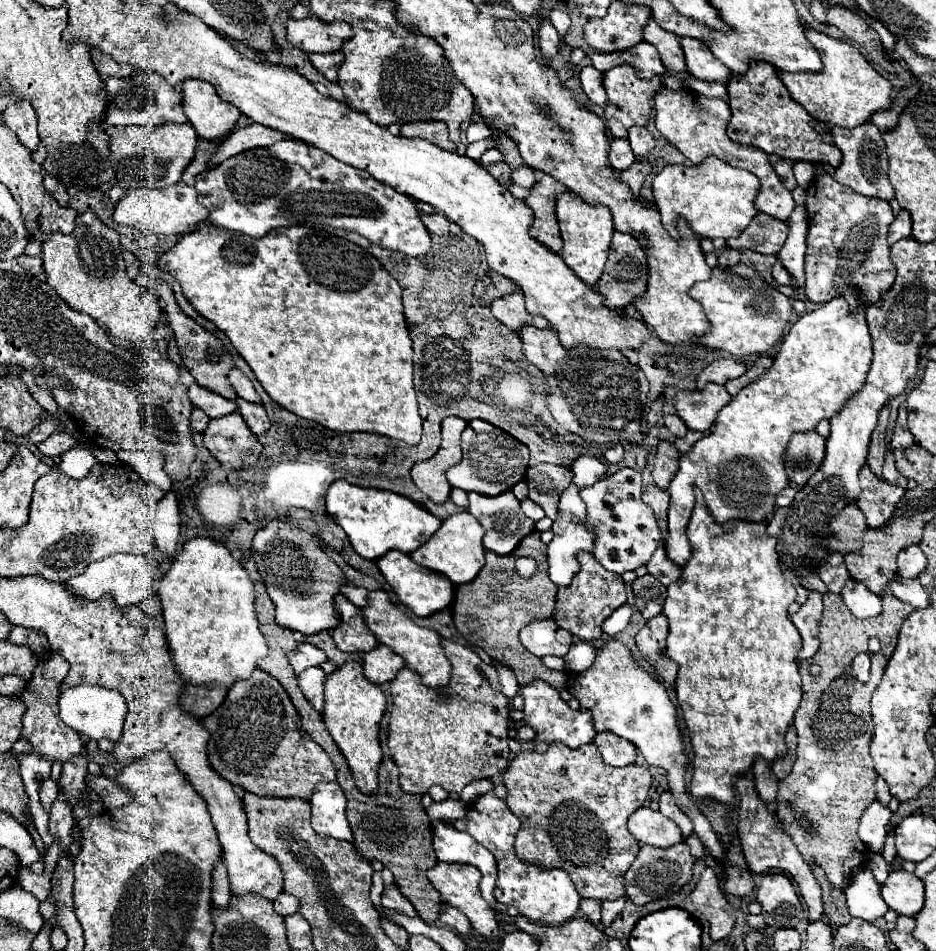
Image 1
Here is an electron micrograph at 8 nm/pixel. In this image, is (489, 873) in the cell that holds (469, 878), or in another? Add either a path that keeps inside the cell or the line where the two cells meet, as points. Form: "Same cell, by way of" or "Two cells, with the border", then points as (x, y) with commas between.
Two cells, with the border (438, 861), (477, 867), (482, 874), (482, 880), (480, 881), (482, 897), (497, 911)

